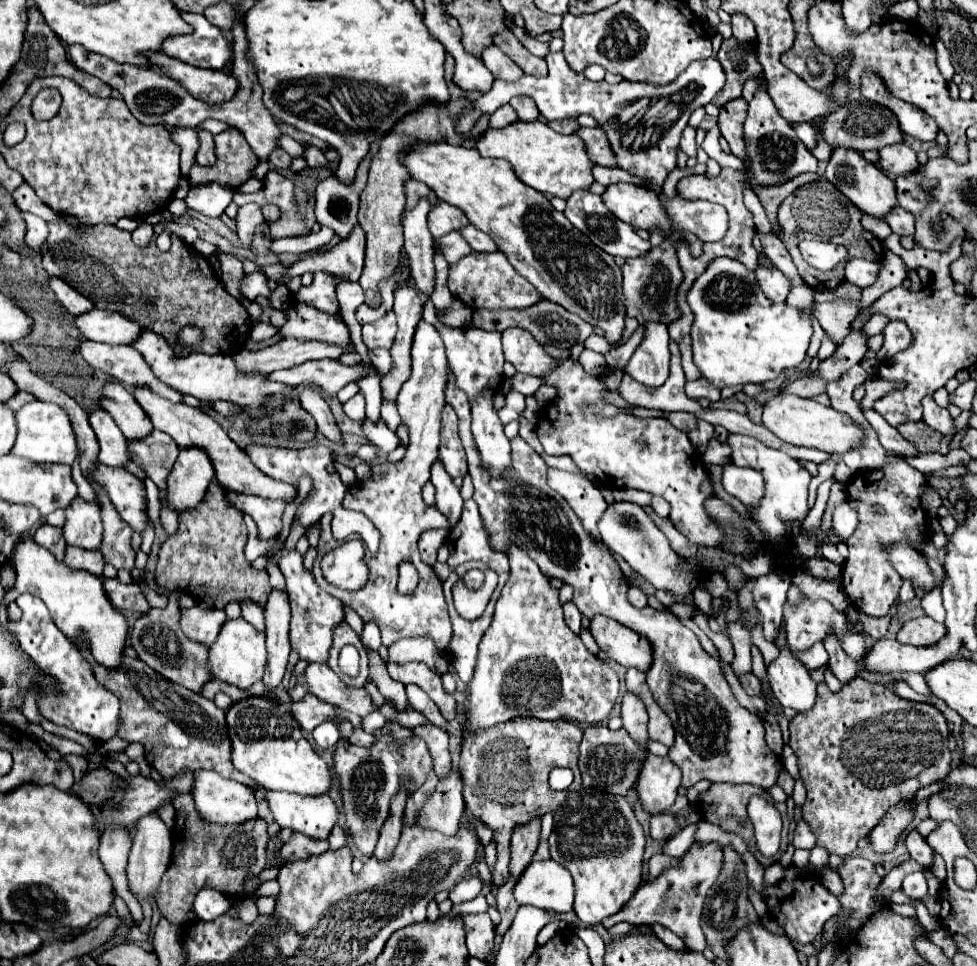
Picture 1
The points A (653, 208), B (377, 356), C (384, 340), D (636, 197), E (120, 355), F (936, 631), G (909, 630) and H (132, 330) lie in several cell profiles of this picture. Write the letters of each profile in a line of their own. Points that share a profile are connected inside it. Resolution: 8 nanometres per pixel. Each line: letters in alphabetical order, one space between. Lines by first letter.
A D
B
C
E
F G
H

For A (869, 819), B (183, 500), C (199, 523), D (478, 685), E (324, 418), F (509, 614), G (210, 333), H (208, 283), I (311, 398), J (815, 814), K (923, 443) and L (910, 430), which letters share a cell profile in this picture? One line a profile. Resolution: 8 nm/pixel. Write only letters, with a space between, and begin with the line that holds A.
A J
B
C
D F
E I
G H
K L

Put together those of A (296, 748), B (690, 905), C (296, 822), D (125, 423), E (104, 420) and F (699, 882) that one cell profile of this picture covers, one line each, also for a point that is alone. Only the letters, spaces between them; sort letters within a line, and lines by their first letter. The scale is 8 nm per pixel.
A
B F
C
D
E

